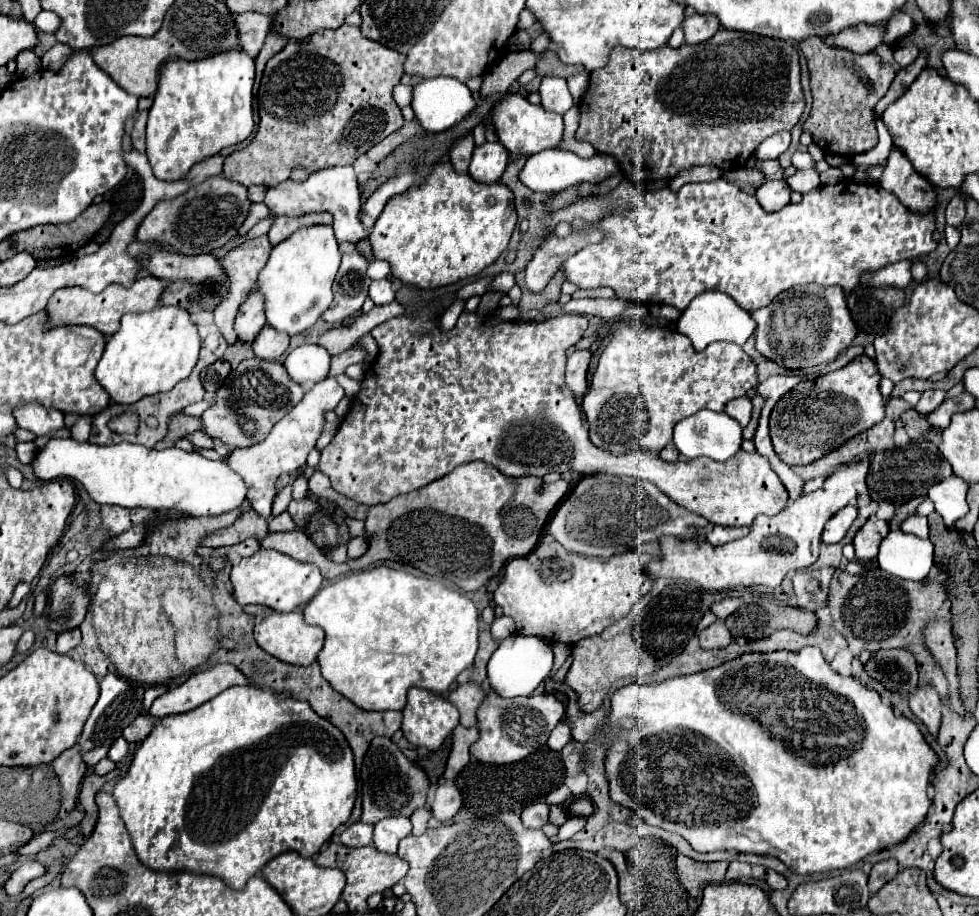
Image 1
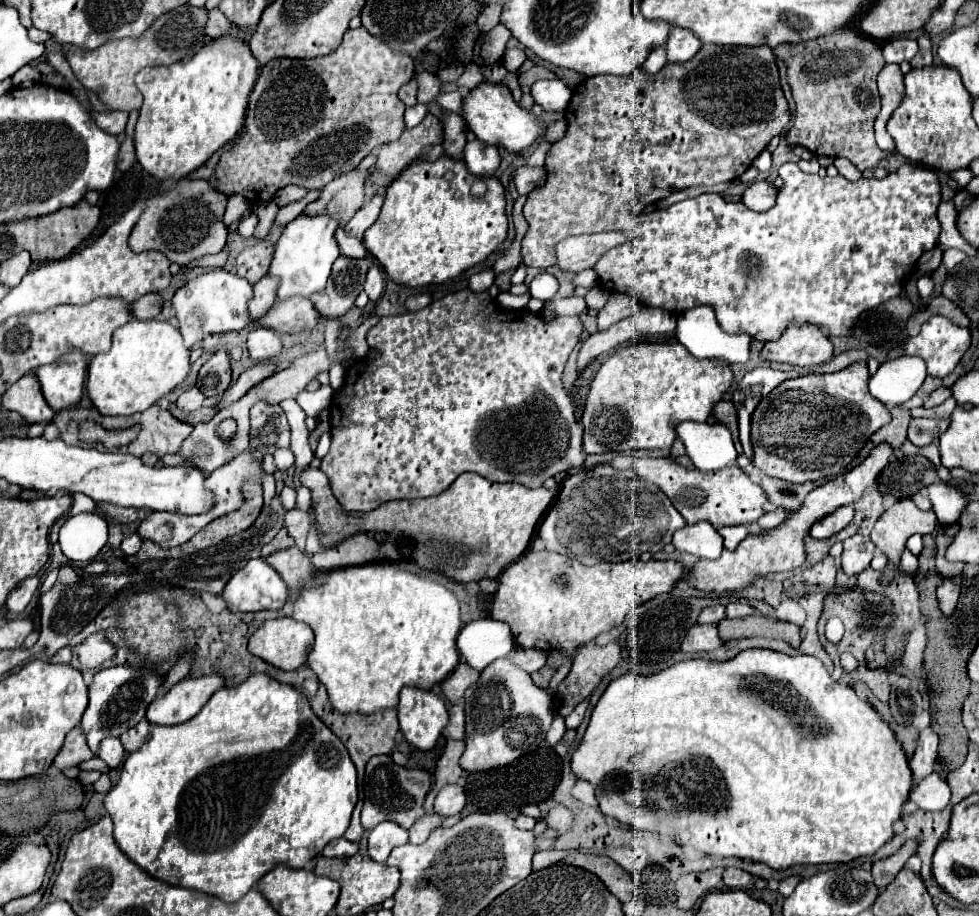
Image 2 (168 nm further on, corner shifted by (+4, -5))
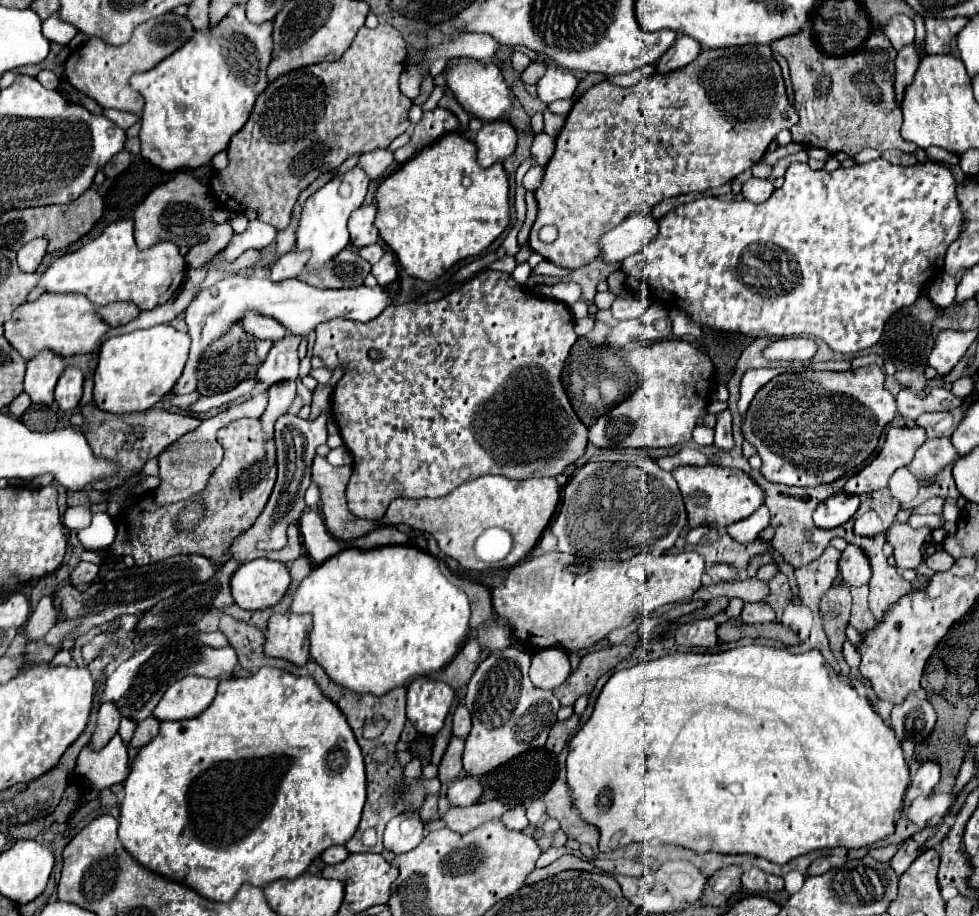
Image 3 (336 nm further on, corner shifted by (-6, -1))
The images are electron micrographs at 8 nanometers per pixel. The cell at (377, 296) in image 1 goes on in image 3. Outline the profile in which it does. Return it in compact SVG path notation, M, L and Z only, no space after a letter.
M385 252L383 258L373 266L373 276L377 278L379 286L387 286L397 278L397 264L395 264L395 254L393 252Z

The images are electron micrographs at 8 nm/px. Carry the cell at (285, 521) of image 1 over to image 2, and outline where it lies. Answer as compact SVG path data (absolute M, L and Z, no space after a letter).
M283 527L275 538L267 544L267 546L263 546L261 556L265 558L265 556L269 556L269 554L271 554L271 552L275 552L275 550L283 550L283 548L289 548L289 546L293 545L293 538L289 535L287 529Z

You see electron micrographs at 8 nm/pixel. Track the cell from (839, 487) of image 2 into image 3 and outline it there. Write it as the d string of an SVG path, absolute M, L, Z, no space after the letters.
M919 424L889 428L885 446L875 456L871 464L867 464L861 472L851 476L845 482L845 494L869 494L887 486L893 472L905 464L909 464L915 456L915 450L925 442L925 430Z

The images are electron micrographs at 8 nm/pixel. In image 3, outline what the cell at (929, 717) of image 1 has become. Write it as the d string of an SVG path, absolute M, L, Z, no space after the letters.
M923 762L917 770L917 776L911 778L909 788L903 798L903 814L907 812L909 804L919 796L929 796L939 782L939 764L937 762Z

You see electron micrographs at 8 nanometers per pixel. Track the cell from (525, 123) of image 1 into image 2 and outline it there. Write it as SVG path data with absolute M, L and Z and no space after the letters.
M483 82L475 90L471 90L463 102L463 118L465 118L467 126L471 128L471 132L483 144L503 146L507 152L513 152L513 154L519 154L525 148L541 142L547 134L547 128L543 126L543 122L531 110L521 108L513 100L509 88L503 84Z

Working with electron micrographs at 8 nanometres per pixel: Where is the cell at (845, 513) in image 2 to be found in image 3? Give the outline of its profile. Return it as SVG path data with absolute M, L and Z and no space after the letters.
M839 492L821 502L821 506L817 506L817 510L813 512L813 520L819 528L825 530L837 528L845 524L853 516L853 512L857 512L857 506L859 506L859 496Z

